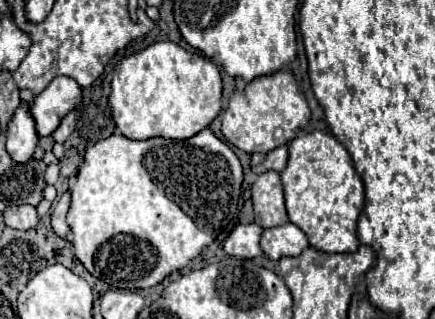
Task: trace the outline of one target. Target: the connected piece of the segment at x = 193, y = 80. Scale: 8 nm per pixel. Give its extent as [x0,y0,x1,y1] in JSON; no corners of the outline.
[109,42,221,140]

